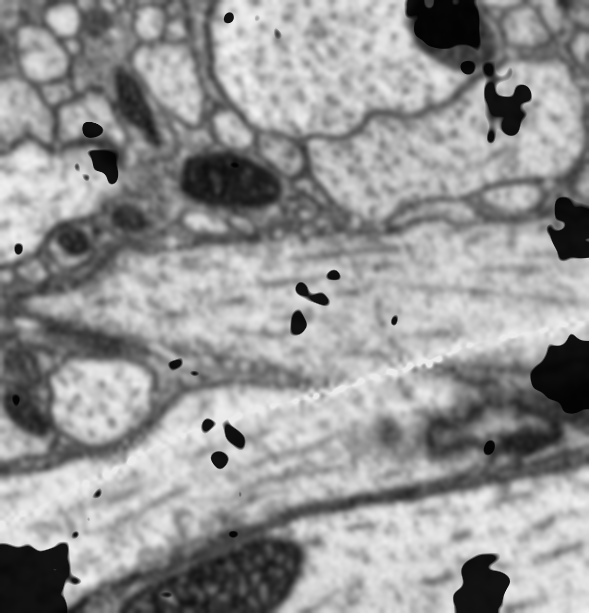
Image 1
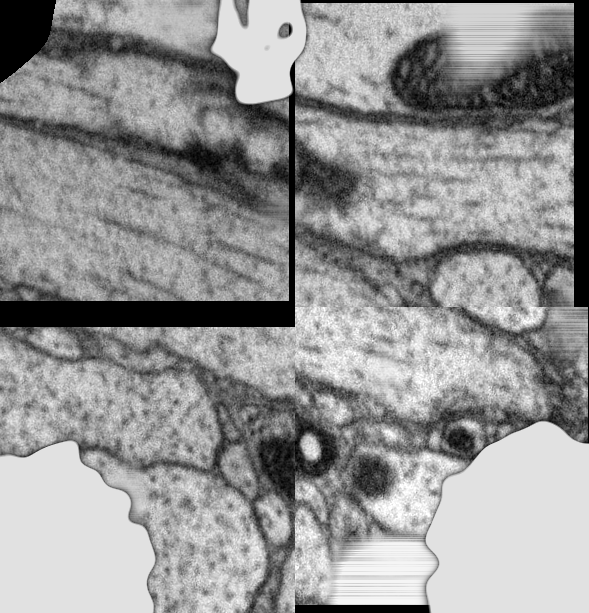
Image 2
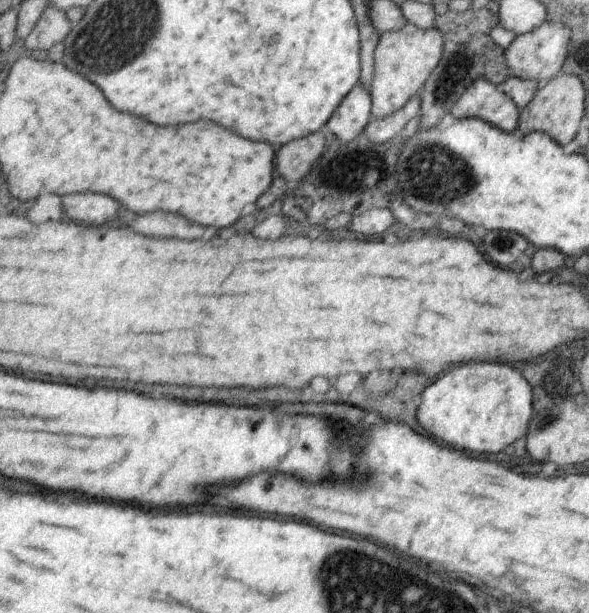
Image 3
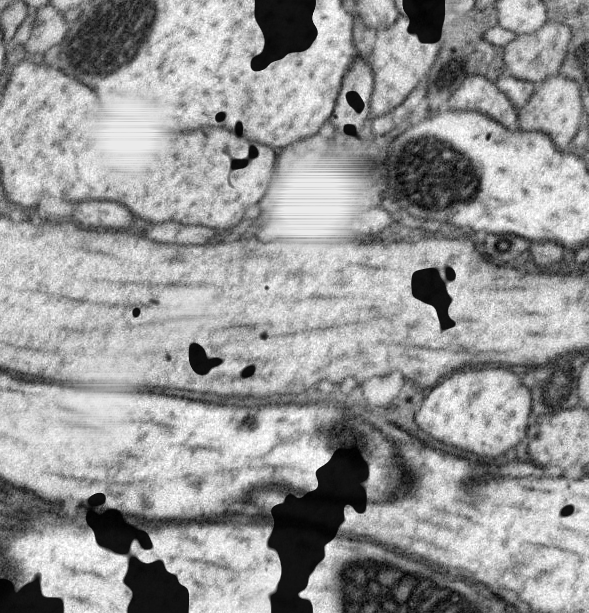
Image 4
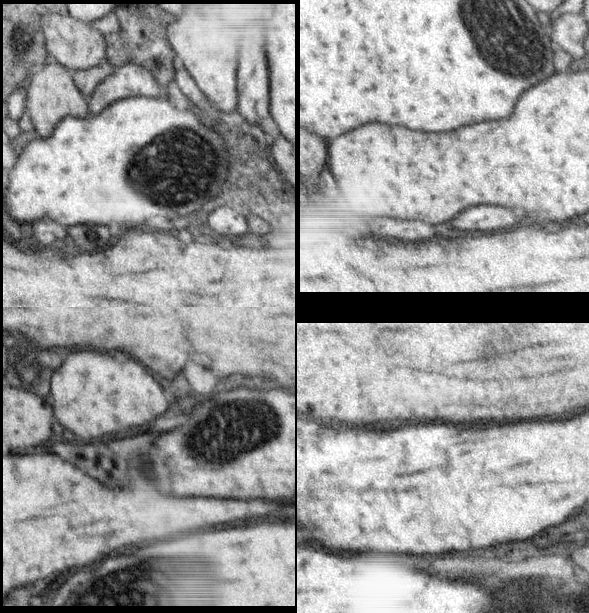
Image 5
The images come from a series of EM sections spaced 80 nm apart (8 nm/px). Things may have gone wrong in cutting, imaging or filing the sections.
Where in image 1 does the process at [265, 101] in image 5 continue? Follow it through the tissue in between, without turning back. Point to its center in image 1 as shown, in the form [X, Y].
[228, 126]

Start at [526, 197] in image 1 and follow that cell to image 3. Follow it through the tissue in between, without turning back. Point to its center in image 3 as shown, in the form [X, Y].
[94, 209]

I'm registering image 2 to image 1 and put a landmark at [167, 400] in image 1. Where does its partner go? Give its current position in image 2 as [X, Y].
[425, 272]

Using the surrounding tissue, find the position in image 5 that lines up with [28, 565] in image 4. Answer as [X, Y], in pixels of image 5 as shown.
[543, 598]

